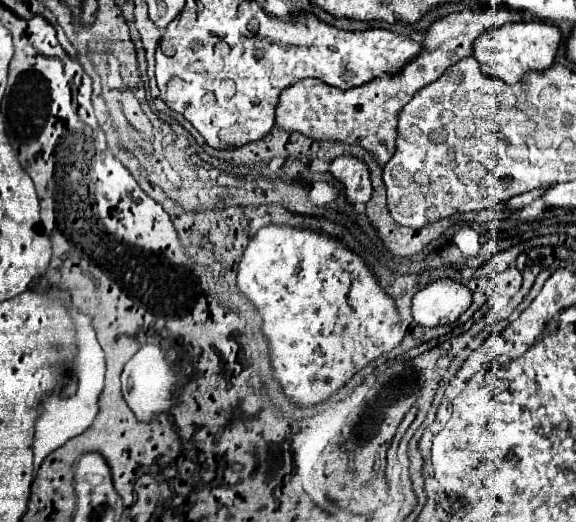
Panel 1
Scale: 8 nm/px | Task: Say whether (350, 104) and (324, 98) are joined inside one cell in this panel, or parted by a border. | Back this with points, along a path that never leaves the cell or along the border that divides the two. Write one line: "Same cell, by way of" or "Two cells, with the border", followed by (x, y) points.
Same cell, by way of (338, 97)

